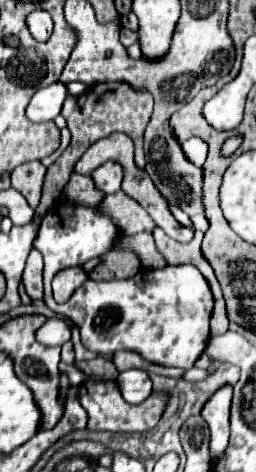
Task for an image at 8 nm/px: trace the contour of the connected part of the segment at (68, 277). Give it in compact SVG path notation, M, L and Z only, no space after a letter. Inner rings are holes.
M67 267L63 271L59 271L55 277L53 277L53 297L55 301L61 301L65 303L71 293L83 283L87 281L87 273L81 269L81 267Z

